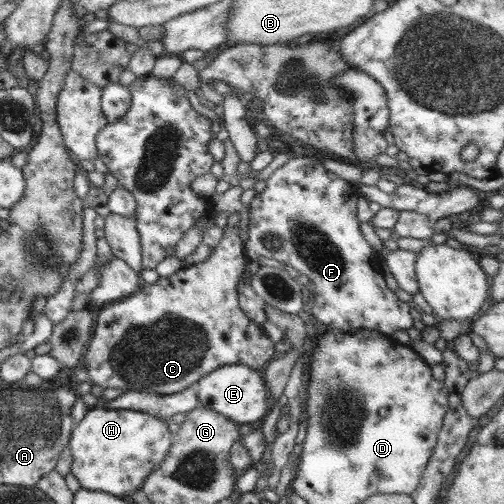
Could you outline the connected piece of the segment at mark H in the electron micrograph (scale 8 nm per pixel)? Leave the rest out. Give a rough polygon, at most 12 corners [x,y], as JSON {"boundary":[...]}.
{"boundary":[[92,406],[73,425],[71,472],[122,498],[124,460],[159,468],[165,419]]}

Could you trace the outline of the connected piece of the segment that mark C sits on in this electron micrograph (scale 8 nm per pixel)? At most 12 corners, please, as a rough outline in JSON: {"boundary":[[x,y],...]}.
{"boundary":[[226,225],[206,260],[98,313],[104,389],[176,394],[275,344],[239,306]]}

